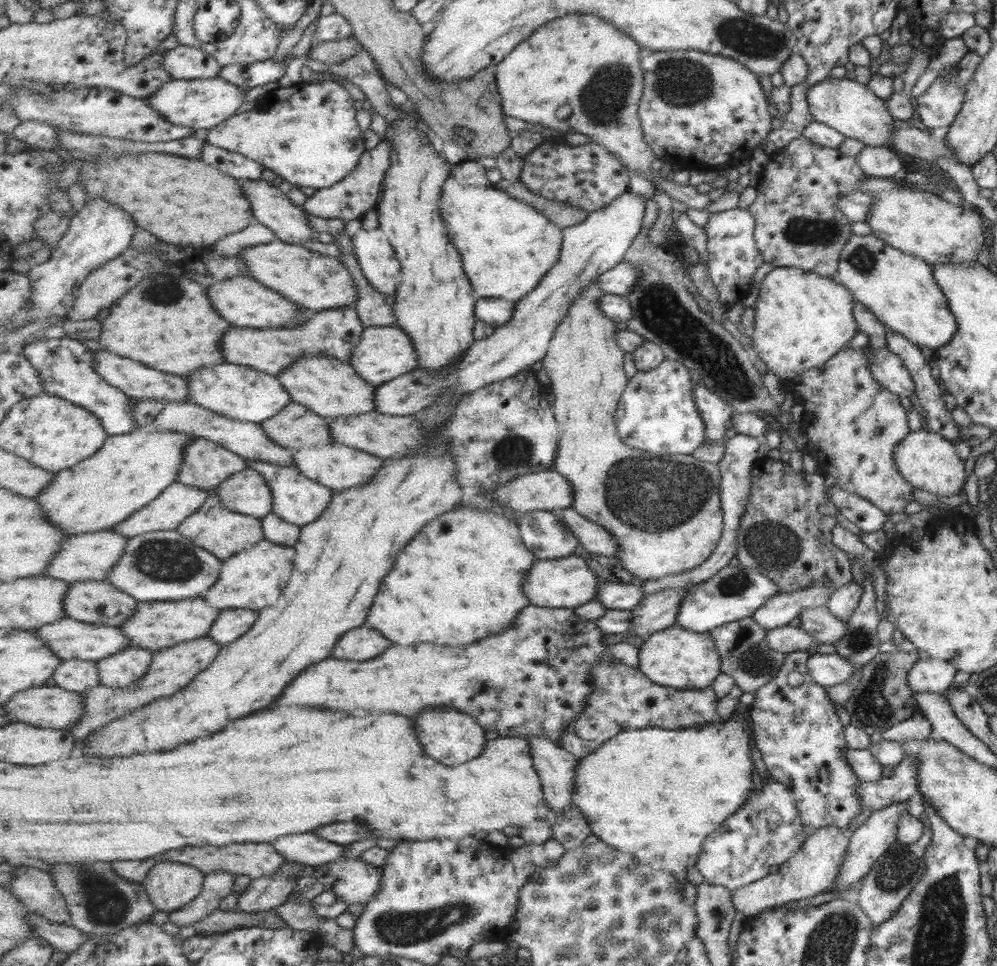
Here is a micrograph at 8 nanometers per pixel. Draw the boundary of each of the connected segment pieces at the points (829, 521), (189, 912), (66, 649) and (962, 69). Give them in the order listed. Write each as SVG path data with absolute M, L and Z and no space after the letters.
M766 456L754 460L749 479L751 479L751 493L735 538L735 558L739 561L739 566L745 570L751 568L763 573L773 581L773 584L777 583L781 593L803 590L821 578L825 579L833 590L849 583L851 561L845 553L832 544L830 534L833 526L839 521L839 513L824 492L827 487L836 486L835 478L821 472L793 472L787 464Z
M223 871L209 873L205 877L201 894L195 900L189 902L189 905L170 913L170 922L178 928L194 926L219 908L223 898L233 895L233 884L235 884L235 875L233 873Z
M65 618L63 621L55 622L53 625L46 625L35 630L35 633L59 655L61 659L68 661L83 659L99 661L113 656L132 646L131 637L123 633L121 627L102 626L97 623L81 622L73 618Z
M966 53L957 63L958 71L950 80L935 78L933 83L917 98L913 110L927 128L950 126L961 108L965 86L981 60L974 53Z

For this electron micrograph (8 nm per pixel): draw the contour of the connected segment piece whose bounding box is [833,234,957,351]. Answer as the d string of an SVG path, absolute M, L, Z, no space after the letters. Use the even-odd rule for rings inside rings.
M872 234L849 236L847 244L839 252L833 280L871 311L873 323L891 327L918 347L925 346L935 351L947 344L957 330L957 321L933 278L931 265L889 246Z

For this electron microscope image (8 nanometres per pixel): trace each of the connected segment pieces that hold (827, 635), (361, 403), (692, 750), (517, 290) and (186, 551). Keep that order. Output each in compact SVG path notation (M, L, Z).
M825 606L808 608L799 615L801 622L797 628L805 630L819 643L832 644L846 634L846 622L832 616Z
M309 354L277 374L277 377L295 402L308 406L315 413L327 418L357 416L360 413L377 411L377 386L365 381L351 362L341 362L331 356Z
M747 709L743 719L737 719L732 712L727 720L717 718L705 726L679 730L655 727L625 730L582 758L577 767L571 806L579 807L585 813L593 835L601 837L603 842L632 854L647 866L673 872L684 885L687 870L696 866L705 838L720 828L725 818L739 810L753 794L751 726Z
M450 176L441 196L441 217L447 233L465 254L464 268L479 297L519 301L535 291L559 262L562 226L493 185L461 186Z
M177 529L160 530L129 538L125 555L113 566L105 581L143 602L181 601L201 597L203 592L217 584L223 563L209 550L187 540Z

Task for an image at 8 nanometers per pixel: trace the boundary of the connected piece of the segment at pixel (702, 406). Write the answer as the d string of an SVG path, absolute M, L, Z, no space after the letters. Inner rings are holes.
M698 381L695 386L695 401L699 406L697 411L705 422L705 438L724 446L730 434L728 429L731 416L735 414L733 408Z

